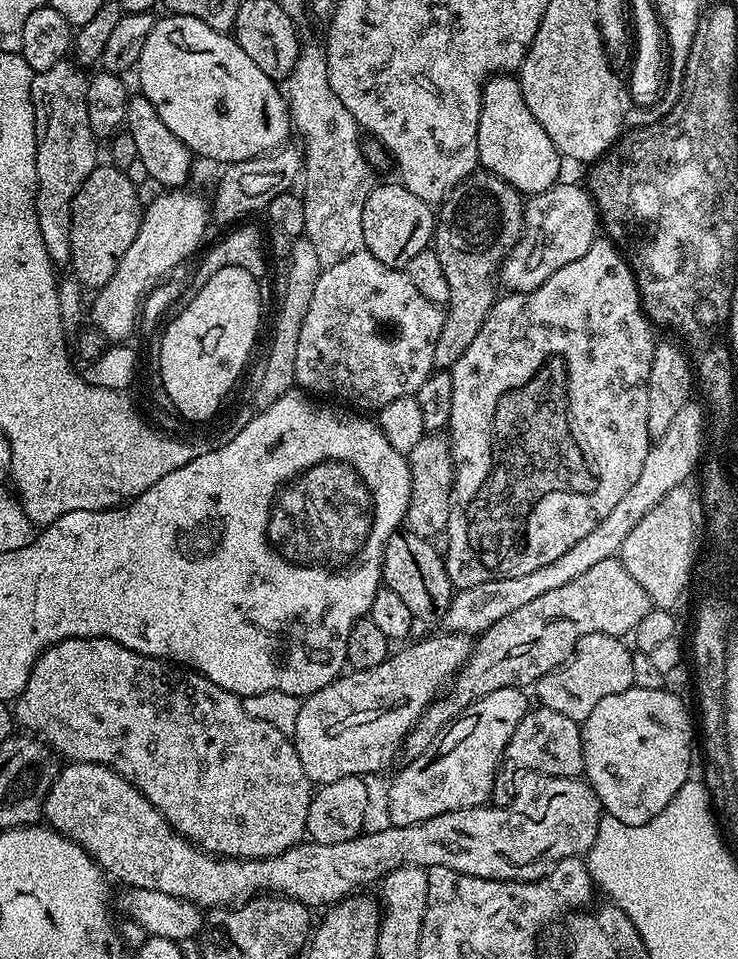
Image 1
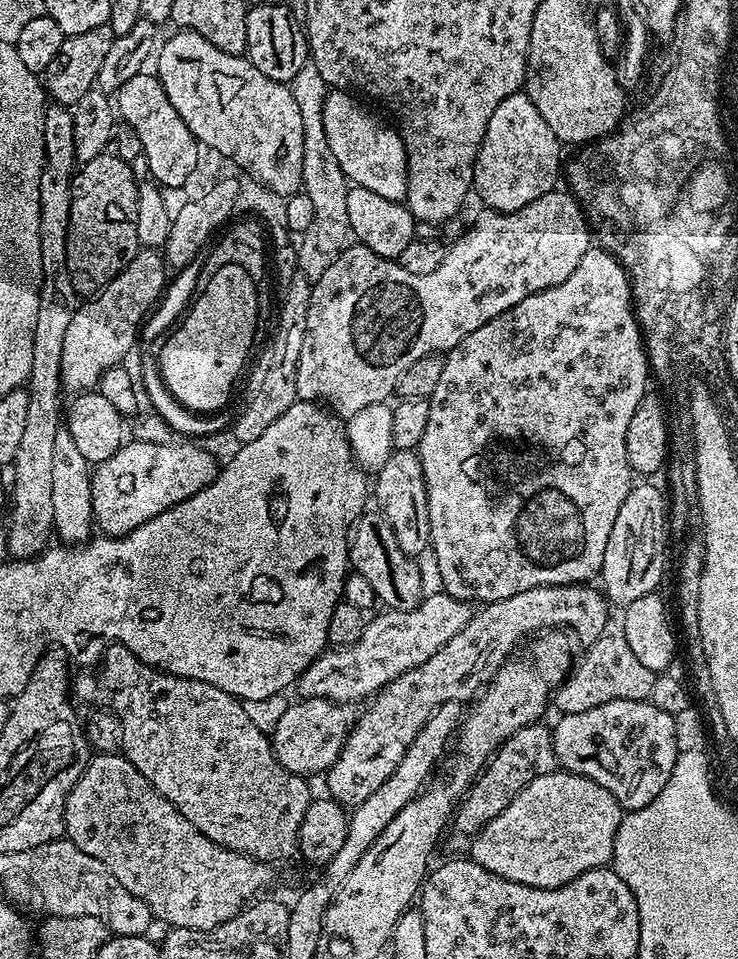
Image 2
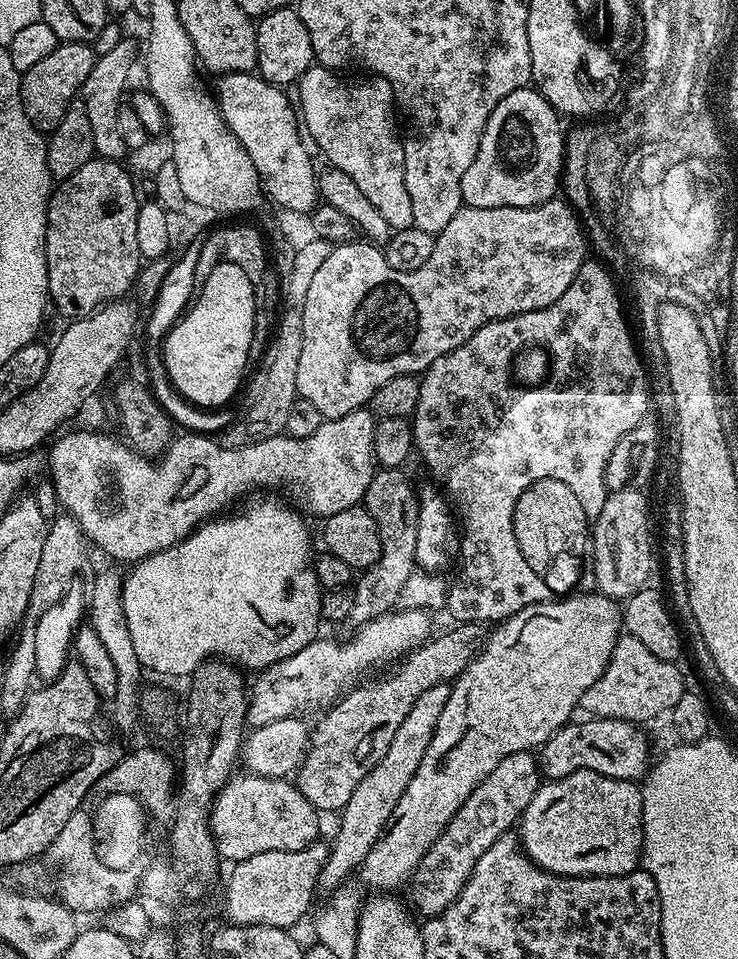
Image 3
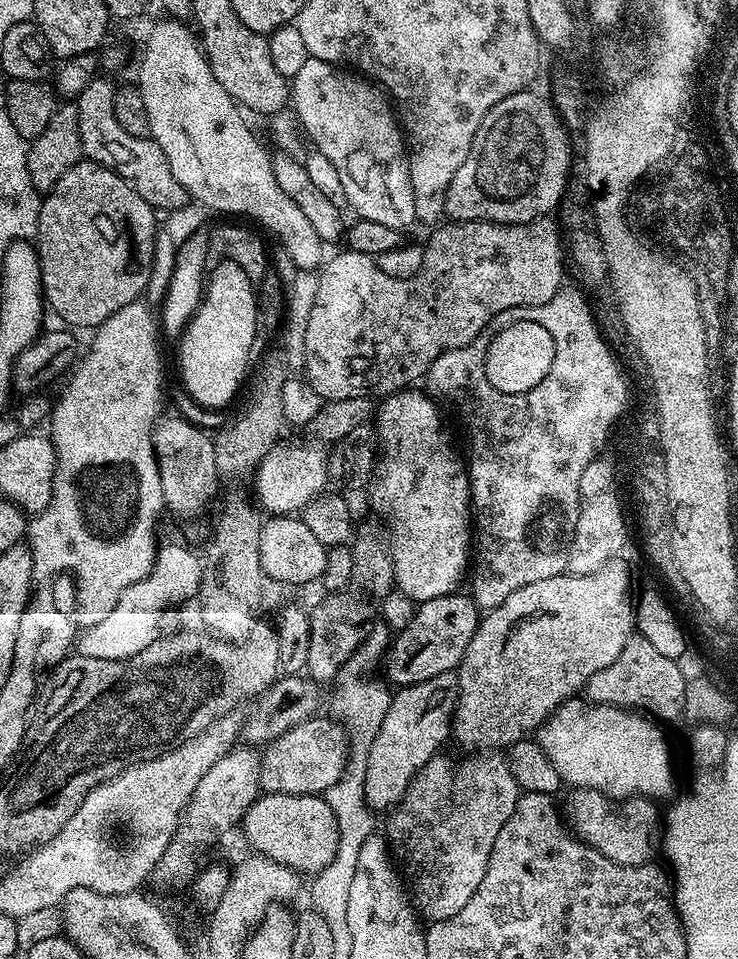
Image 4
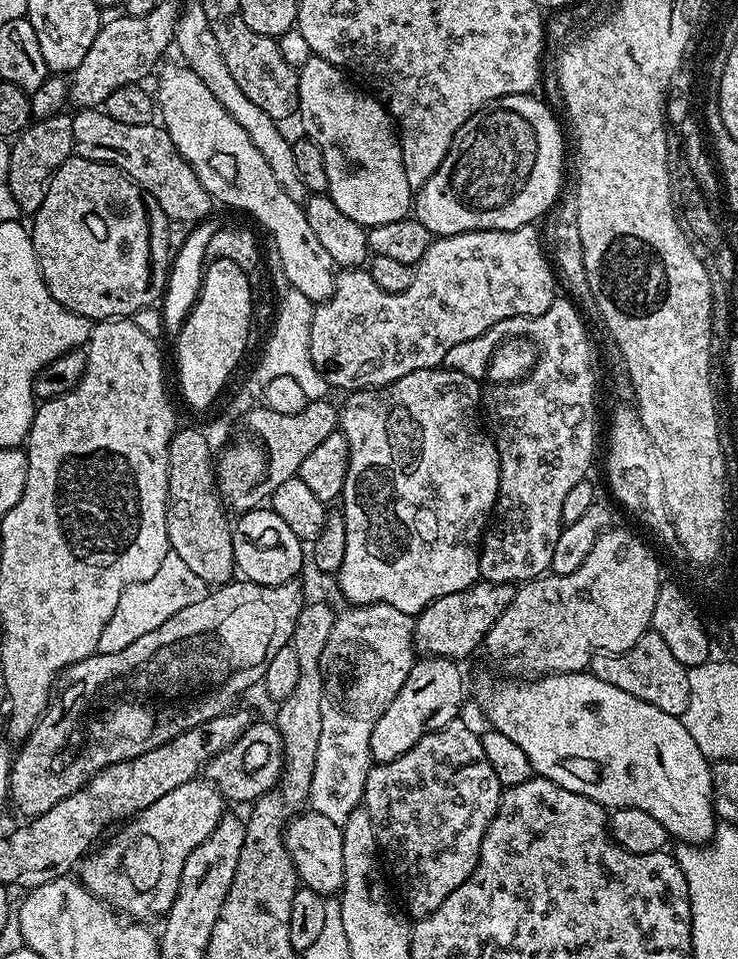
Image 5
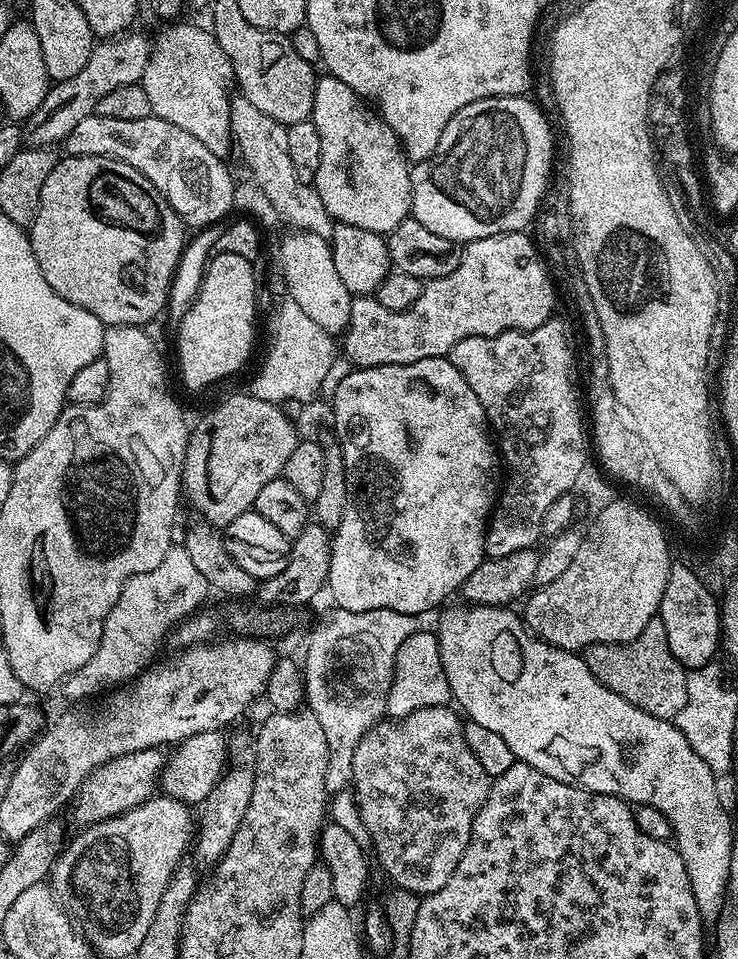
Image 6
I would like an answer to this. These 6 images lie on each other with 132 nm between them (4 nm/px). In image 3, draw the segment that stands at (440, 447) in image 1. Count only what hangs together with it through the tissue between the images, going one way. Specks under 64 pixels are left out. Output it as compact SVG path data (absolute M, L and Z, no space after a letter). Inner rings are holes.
M380 468L366 490L362 507L374 518L380 535L380 557L371 568L361 571L354 584L354 610L350 610L347 623L359 626L378 618L397 607L402 586L417 571L416 547L418 546L418 514L420 498L417 489L399 468Z

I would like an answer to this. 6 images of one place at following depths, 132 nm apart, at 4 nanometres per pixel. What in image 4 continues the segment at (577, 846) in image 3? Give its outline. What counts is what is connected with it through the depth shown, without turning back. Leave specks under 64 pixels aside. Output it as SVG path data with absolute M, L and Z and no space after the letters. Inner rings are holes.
M577 788L571 793L566 820L571 831L598 854L619 864L646 864L662 844L662 812L647 796L607 796L598 790Z

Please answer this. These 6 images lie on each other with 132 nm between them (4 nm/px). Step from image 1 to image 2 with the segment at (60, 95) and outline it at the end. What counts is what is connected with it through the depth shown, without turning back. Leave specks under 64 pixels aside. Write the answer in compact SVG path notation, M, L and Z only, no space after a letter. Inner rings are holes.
M49 103L44 110L44 169L40 179L40 249L42 250L42 274L38 294L38 322L34 322L34 358L26 381L28 405L26 427L22 429L22 442L10 465L12 471L12 505L8 508L7 555L27 558L49 547L53 539L53 447L54 434L62 423L62 385L60 382L60 358L62 341L66 338L66 326L74 318L78 307L78 293L68 273L66 242L72 178L78 161L74 154L74 122L72 113L65 105Z

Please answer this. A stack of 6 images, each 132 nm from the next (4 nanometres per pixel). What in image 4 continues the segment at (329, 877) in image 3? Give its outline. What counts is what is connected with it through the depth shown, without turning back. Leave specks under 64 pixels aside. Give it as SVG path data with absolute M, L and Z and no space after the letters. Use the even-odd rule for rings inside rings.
M451 672L438 674L426 682L412 684L409 688L400 688L391 697L391 704L376 736L373 738L368 752L368 768L365 770L364 801L373 813L387 813L393 806L399 804L408 783L415 778L420 768L432 756L441 751L444 739L449 739L452 717L456 714L456 693L458 680Z

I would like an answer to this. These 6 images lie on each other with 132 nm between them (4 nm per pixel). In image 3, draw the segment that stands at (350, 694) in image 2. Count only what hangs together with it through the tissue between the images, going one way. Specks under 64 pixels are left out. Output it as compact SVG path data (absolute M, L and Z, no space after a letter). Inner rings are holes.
M400 608L384 612L378 618L359 625L345 644L340 640L323 638L309 640L302 650L298 650L298 654L290 654L290 658L274 662L257 675L260 677L253 684L251 681L247 693L247 723L257 728L266 726L266 722L278 722L278 718L312 712L315 708L331 708L345 692L357 687L363 672L370 671L383 660L395 661L425 643L433 631L432 620L428 616L429 613L423 608Z

